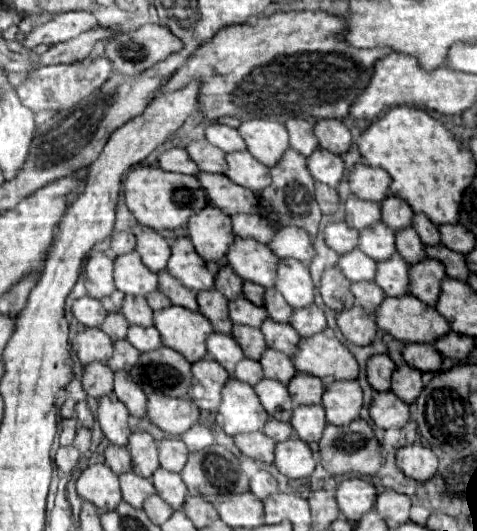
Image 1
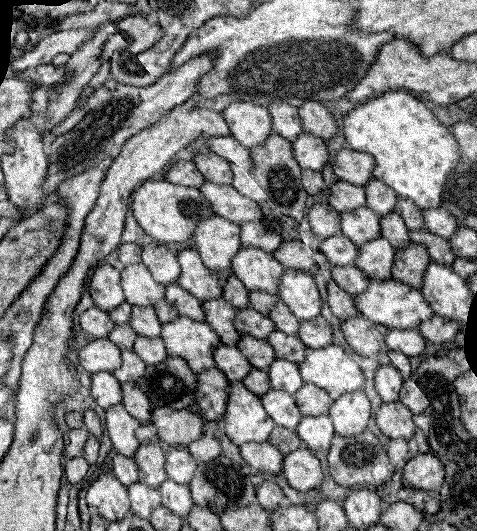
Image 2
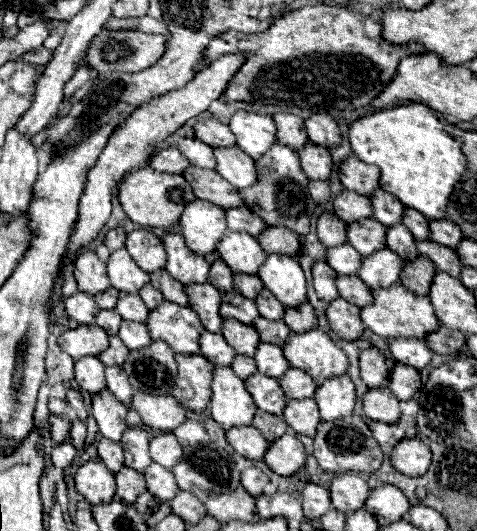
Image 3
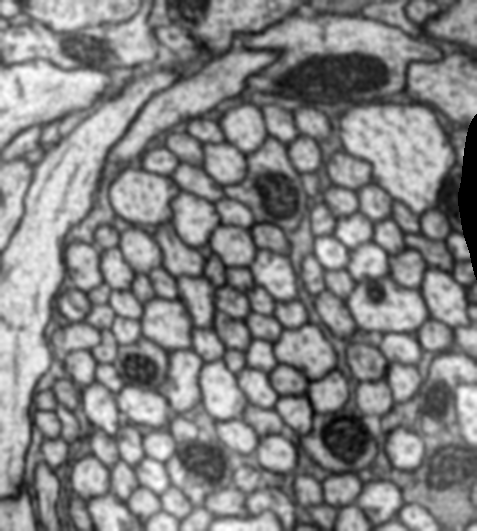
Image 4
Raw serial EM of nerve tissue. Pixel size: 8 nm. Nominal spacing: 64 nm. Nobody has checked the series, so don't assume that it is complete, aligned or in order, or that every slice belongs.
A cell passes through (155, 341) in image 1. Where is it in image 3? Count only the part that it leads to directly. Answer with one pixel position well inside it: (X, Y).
(136, 337)

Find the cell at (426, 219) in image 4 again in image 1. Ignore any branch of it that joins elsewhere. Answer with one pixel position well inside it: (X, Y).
(455, 237)

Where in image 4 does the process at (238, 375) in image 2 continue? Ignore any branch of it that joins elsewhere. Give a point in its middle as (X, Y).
(206, 343)

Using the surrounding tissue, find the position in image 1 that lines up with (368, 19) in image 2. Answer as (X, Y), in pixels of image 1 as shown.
(379, 32)

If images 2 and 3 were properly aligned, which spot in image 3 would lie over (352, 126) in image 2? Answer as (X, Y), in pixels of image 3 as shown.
(363, 139)

